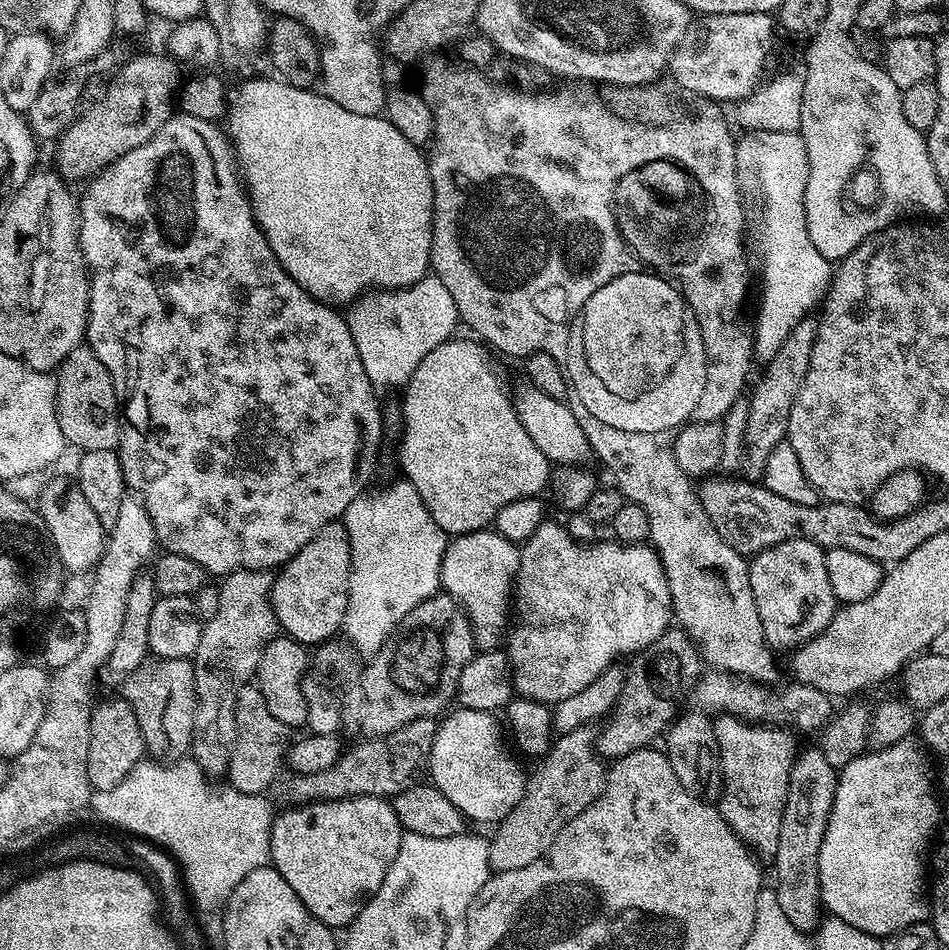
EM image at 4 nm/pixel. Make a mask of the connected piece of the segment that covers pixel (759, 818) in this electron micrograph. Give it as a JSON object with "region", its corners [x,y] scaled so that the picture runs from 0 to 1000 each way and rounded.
{"region":[[[766,752],[756,753],[750,763],[759,795],[757,849],[761,861],[802,906],[812,906],[820,895],[820,874],[824,874],[824,853],[828,848],[832,811],[841,791],[835,776],[838,774],[822,764],[802,764]]]}

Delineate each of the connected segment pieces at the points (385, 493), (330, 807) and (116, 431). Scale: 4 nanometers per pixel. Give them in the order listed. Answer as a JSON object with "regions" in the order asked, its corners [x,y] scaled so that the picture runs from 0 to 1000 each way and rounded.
{"regions":[[[[418,503],[414,509],[391,514],[373,524],[373,528],[365,533],[360,544],[361,554],[369,566],[369,625],[365,634],[360,669],[380,688],[397,686],[403,676],[407,676],[407,672],[424,655],[424,651],[436,642],[436,638],[465,622],[466,587],[474,567],[466,554],[457,549],[440,516],[430,505]]],[[[369,838],[359,842],[331,842],[328,846],[303,848],[300,855],[292,854],[288,858],[286,875],[283,876],[285,897],[282,904],[286,913],[291,914],[293,920],[297,920],[297,924],[301,924],[301,929],[306,933],[306,937],[310,937],[310,941],[314,941],[318,954],[322,954],[322,958],[327,958],[327,962],[331,962],[331,966],[335,966],[346,977],[362,979],[366,978],[367,974],[371,972],[371,967],[384,956],[384,951],[398,937],[403,924],[407,922],[407,916],[411,912],[411,907],[419,899],[423,879],[424,873],[419,861],[415,857],[412,845],[404,838]]],[[[85,364],[74,368],[70,377],[58,393],[59,397],[59,435],[61,436],[61,448],[65,448],[65,457],[73,468],[76,467],[83,474],[119,474],[126,465],[128,440],[124,433],[124,422],[120,402],[116,398],[116,389],[103,381],[103,377],[92,364]]]]}

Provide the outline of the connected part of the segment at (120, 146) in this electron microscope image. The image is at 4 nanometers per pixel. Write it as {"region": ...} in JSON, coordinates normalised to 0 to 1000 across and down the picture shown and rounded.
{"region":[[[152,55],[149,59],[137,60],[124,72],[113,81],[110,98],[94,114],[92,111],[58,148],[57,177],[68,191],[87,191],[129,166],[129,162],[150,154],[150,149],[158,149],[183,121],[183,102],[192,88],[192,72],[180,59]]]}

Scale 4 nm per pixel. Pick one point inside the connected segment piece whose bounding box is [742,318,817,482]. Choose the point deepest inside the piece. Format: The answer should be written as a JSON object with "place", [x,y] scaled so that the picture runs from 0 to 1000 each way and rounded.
{"place":[810,432]}

